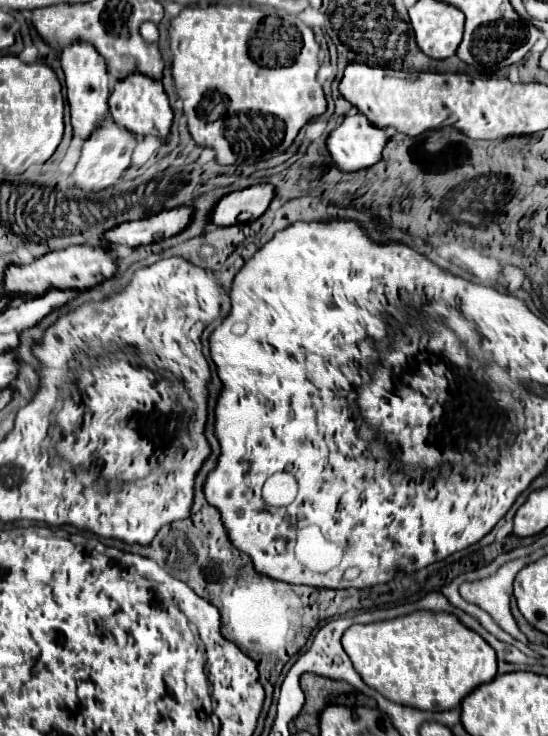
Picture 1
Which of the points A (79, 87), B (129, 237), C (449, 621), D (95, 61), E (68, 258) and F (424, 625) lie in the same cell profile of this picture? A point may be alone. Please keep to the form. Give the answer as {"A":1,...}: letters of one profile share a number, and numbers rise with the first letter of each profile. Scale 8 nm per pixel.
{"A":1,"B":2,"C":3,"D":1,"E":4,"F":3}

